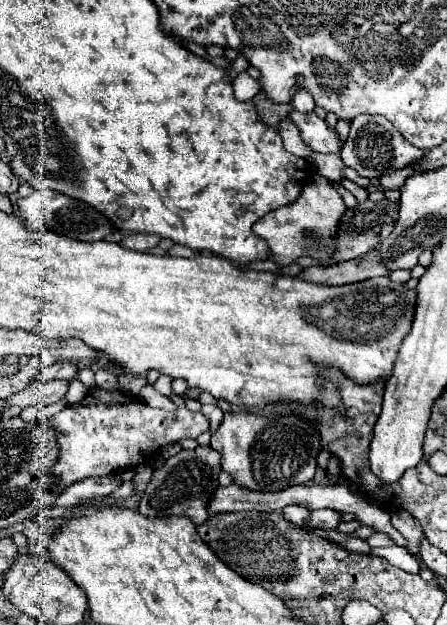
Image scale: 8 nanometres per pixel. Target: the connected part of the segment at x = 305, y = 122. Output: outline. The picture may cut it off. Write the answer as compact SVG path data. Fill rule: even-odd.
M291 110L287 118L299 128L303 142L313 152L321 152L321 154L339 152L339 136L333 130L329 130L325 120L321 120L315 112L301 114L297 110Z

